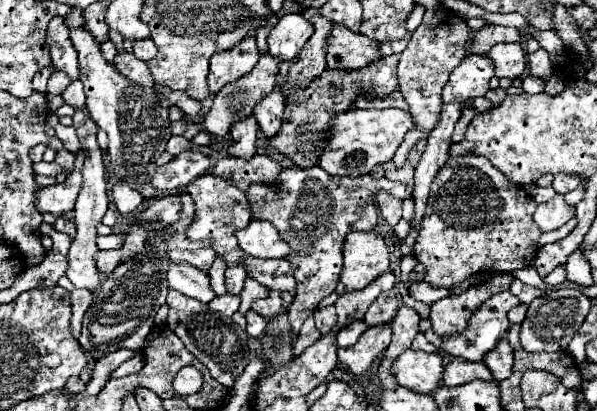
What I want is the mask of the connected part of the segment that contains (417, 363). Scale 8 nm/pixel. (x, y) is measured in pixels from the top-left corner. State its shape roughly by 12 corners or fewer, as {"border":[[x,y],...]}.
{"border":[[409,348],[393,362],[399,386],[431,394],[441,384],[439,354]]}

